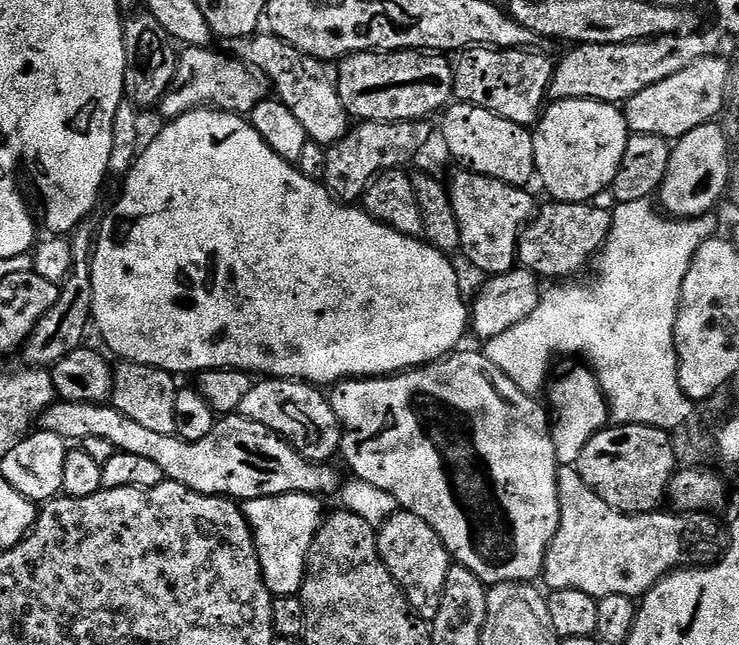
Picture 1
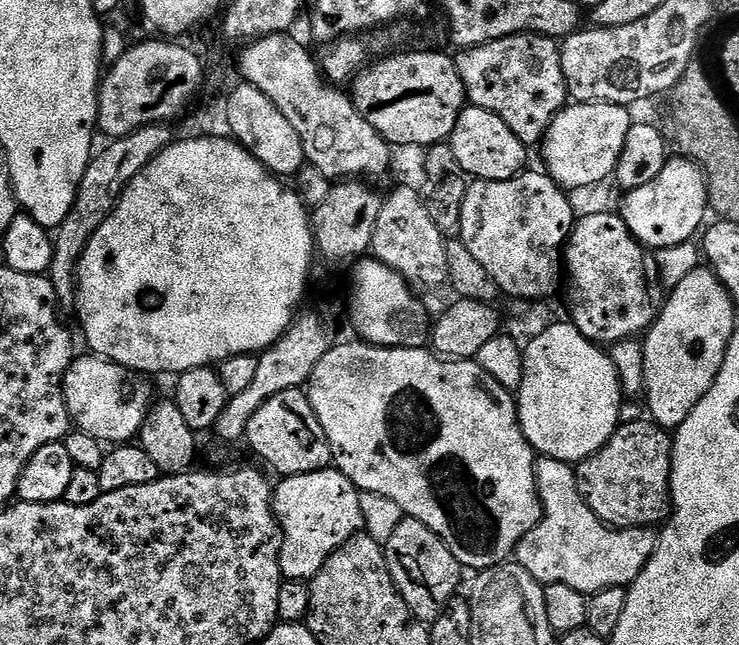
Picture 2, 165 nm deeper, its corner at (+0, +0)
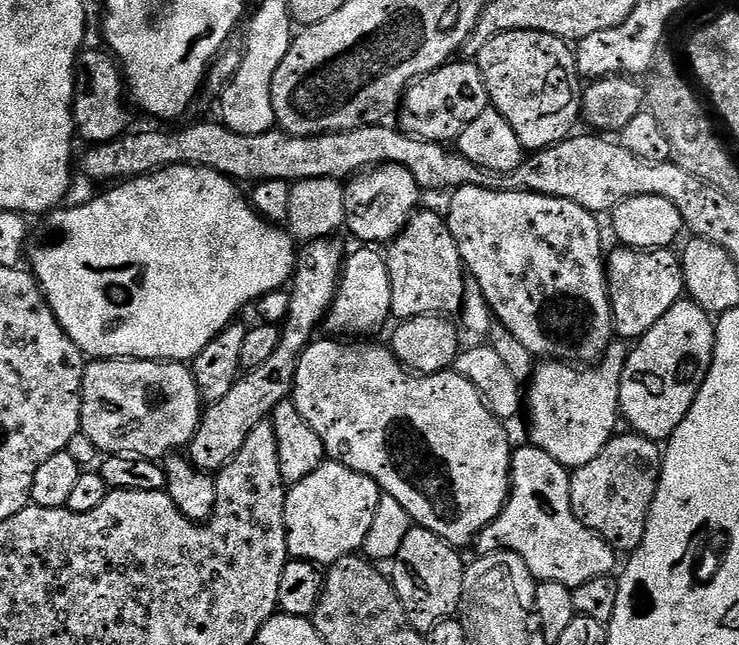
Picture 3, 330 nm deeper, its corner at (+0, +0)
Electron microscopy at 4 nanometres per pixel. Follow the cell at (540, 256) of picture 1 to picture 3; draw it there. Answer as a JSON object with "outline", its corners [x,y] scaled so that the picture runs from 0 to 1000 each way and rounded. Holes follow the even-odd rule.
{"outline":[[[838,381],[820,397],[823,451],[828,460],[831,515],[846,530],[859,530],[882,510],[885,499],[927,457],[926,412],[908,383],[862,388]]]}

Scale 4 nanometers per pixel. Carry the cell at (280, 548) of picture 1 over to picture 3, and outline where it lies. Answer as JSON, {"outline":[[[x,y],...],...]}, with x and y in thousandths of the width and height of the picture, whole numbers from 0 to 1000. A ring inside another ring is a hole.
{"outline":[[[453,716],[433,719],[419,741],[409,741],[409,747],[394,752],[387,763],[384,795],[391,864],[442,878],[491,851],[516,767],[513,753],[495,735]]]}

